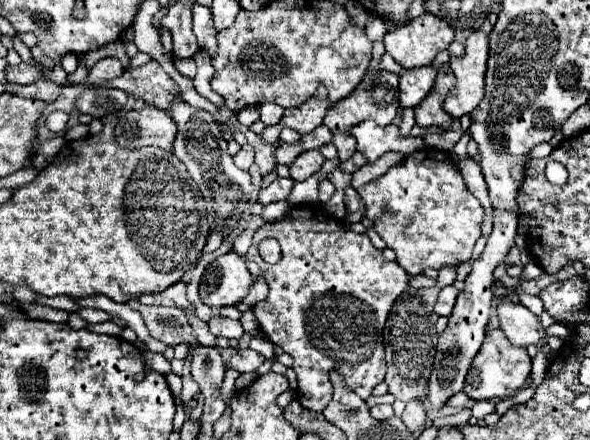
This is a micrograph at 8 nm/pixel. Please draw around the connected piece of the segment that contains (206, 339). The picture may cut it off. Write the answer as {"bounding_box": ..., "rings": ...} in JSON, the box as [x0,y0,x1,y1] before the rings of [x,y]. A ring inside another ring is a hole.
{"bounding_box":[187,312,217,346],"rings":[[[187,312],[187,316],[189,316],[189,324],[193,326],[199,342],[205,346],[217,346],[217,336],[211,334],[211,330],[207,328],[207,322],[201,322],[201,318],[197,318],[197,314],[191,314],[191,312]]]}

